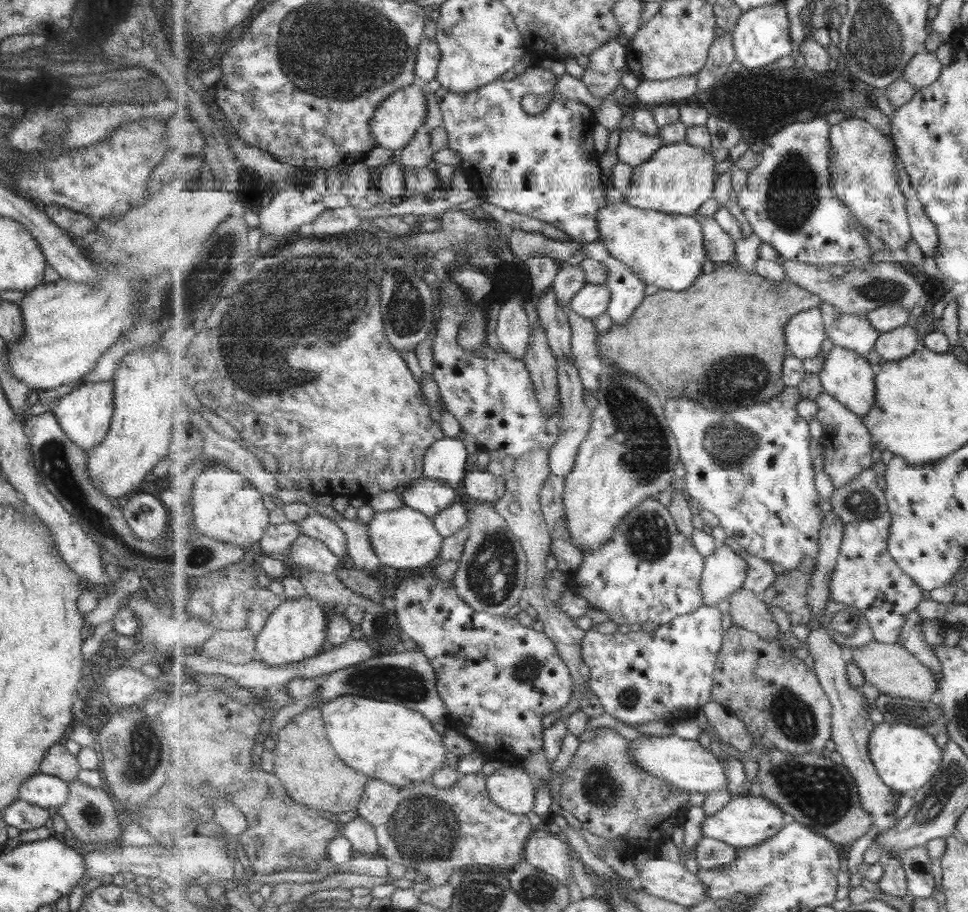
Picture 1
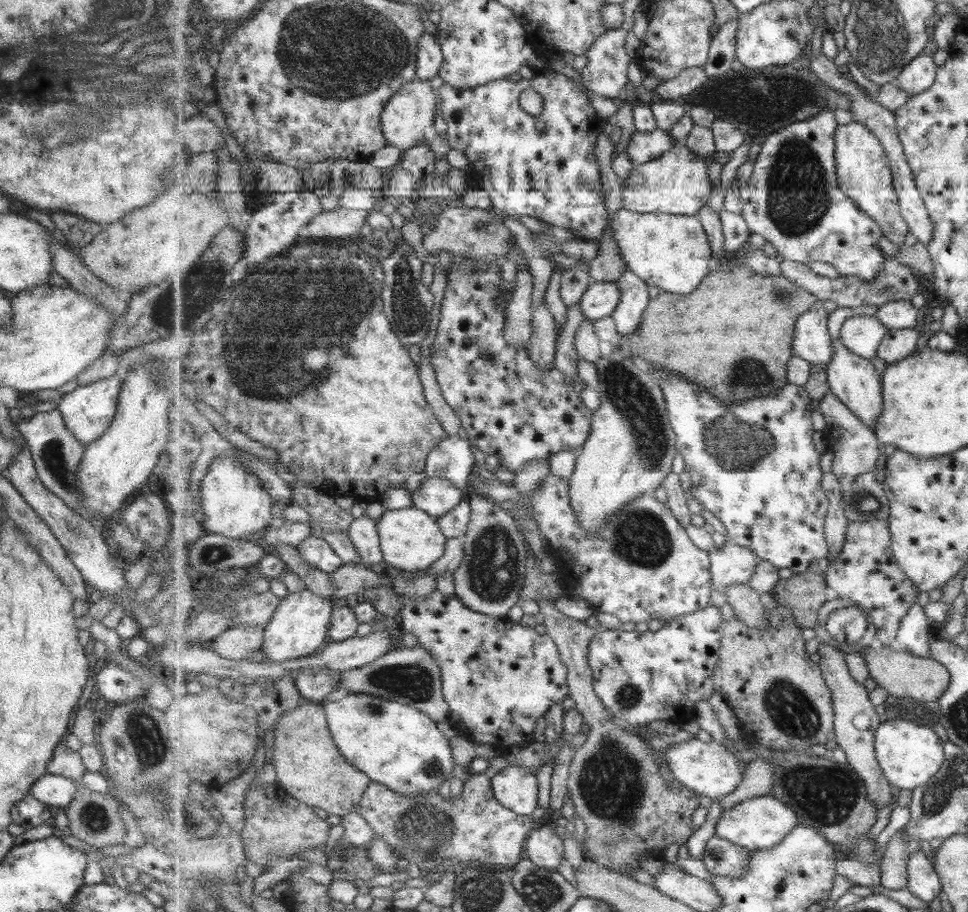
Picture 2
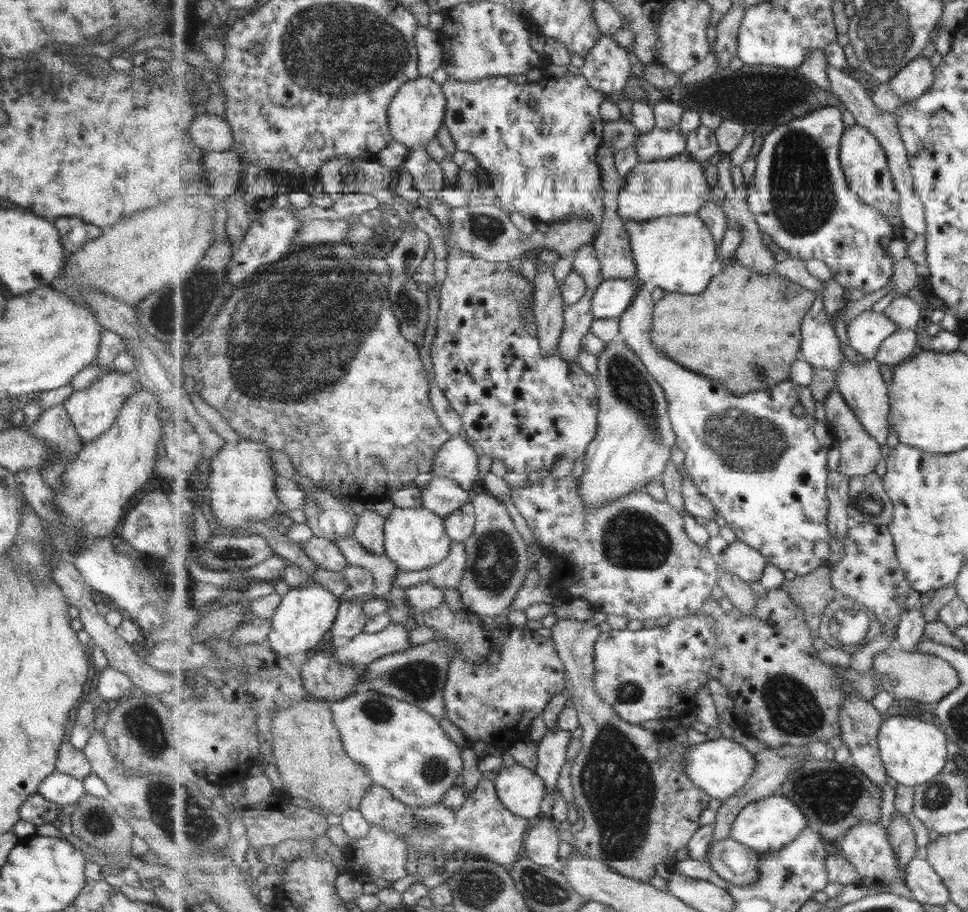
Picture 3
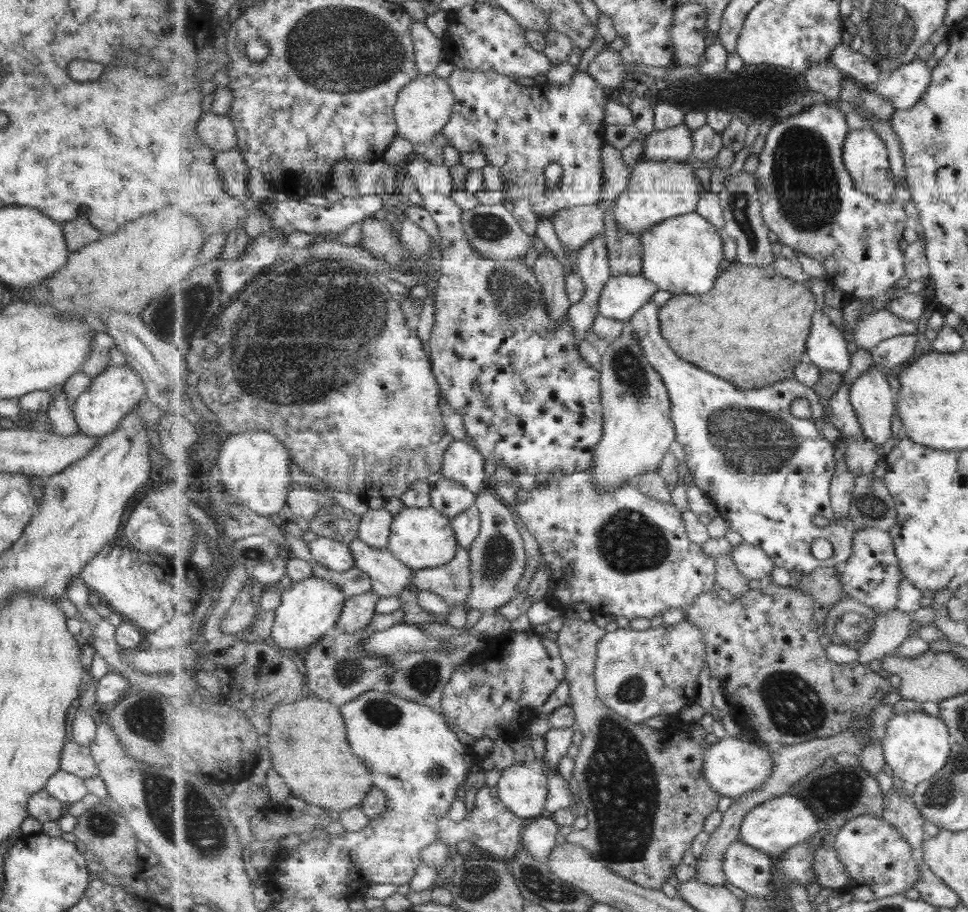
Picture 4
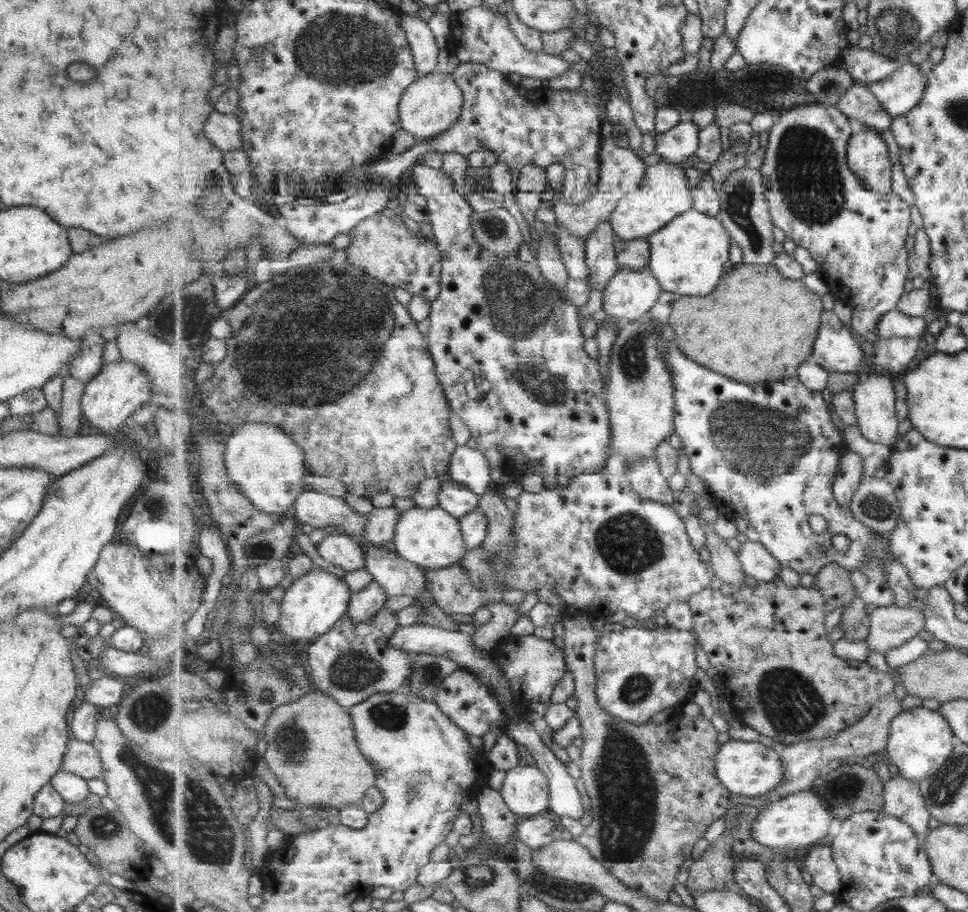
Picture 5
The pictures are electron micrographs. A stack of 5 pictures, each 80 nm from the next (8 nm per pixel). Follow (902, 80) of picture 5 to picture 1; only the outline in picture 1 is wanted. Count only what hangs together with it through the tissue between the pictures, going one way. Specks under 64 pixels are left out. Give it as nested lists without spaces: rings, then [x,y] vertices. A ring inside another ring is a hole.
[[[922,49],[908,64],[903,78],[919,90],[935,83],[940,78],[942,70],[944,65],[939,62],[937,54]]]

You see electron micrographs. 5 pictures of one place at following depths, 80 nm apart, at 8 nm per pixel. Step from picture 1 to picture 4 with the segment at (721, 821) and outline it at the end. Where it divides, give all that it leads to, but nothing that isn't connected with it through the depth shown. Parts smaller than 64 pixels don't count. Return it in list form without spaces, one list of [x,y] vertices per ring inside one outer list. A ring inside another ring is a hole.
[[[792,795],[763,802],[745,816],[743,826],[741,826],[741,841],[756,850],[772,857],[784,855],[789,848],[796,847],[799,843],[811,840],[819,832],[821,817],[813,813],[813,808],[809,807],[809,801]]]

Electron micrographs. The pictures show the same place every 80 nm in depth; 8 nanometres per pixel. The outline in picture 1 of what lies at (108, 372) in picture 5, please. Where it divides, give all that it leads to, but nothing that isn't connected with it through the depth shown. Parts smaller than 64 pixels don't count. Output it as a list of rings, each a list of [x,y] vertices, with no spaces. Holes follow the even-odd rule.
[[[90,382],[79,385],[67,395],[60,396],[52,413],[66,438],[86,453],[97,447],[106,435],[113,407],[113,382]]]

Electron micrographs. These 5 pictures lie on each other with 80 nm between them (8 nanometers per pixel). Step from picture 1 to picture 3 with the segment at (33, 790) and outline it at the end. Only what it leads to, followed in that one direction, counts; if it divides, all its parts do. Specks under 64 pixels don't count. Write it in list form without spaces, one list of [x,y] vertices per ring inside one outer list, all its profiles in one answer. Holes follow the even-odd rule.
[[[53,771],[39,783],[36,794],[62,808],[77,803],[85,794],[85,790],[82,781]]]

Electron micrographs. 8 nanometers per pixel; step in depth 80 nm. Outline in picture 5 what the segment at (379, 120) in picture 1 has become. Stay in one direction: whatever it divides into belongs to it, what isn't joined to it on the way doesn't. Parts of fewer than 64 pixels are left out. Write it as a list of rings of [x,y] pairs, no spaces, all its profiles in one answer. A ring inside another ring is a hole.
[[[433,72],[420,76],[402,96],[400,102],[401,126],[407,132],[413,133],[418,142],[429,141],[447,131],[457,122],[463,112],[464,102],[464,92],[451,72]]]

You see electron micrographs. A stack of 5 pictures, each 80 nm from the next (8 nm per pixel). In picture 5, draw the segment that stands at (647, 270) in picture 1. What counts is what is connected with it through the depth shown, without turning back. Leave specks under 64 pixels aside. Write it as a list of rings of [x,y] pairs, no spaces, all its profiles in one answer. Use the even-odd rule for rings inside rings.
[[[697,209],[676,216],[661,230],[648,236],[651,260],[648,267],[667,292],[675,295],[707,296],[713,292],[728,272],[732,236],[718,218]]]

